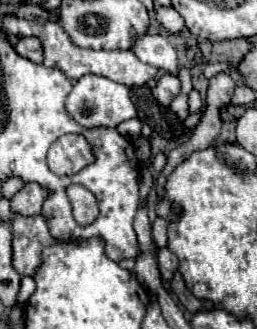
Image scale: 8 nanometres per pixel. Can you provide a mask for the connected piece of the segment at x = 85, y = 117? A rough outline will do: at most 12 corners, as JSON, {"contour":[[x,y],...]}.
{"contour":[[81,77],[65,109],[81,127],[117,127],[137,111],[125,85]]}

